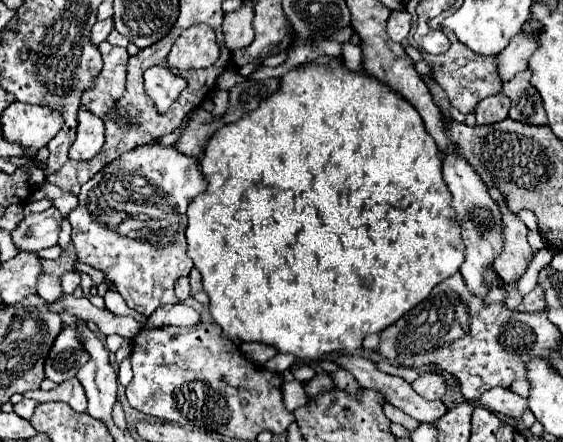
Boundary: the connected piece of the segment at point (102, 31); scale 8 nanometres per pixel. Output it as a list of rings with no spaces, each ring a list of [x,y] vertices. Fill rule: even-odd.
[[[106,19],[106,21],[98,21],[94,27],[92,27],[92,35],[90,35],[90,41],[94,43],[94,45],[100,45],[106,37],[108,37],[108,33],[114,29],[114,25],[112,25],[112,19]]]

